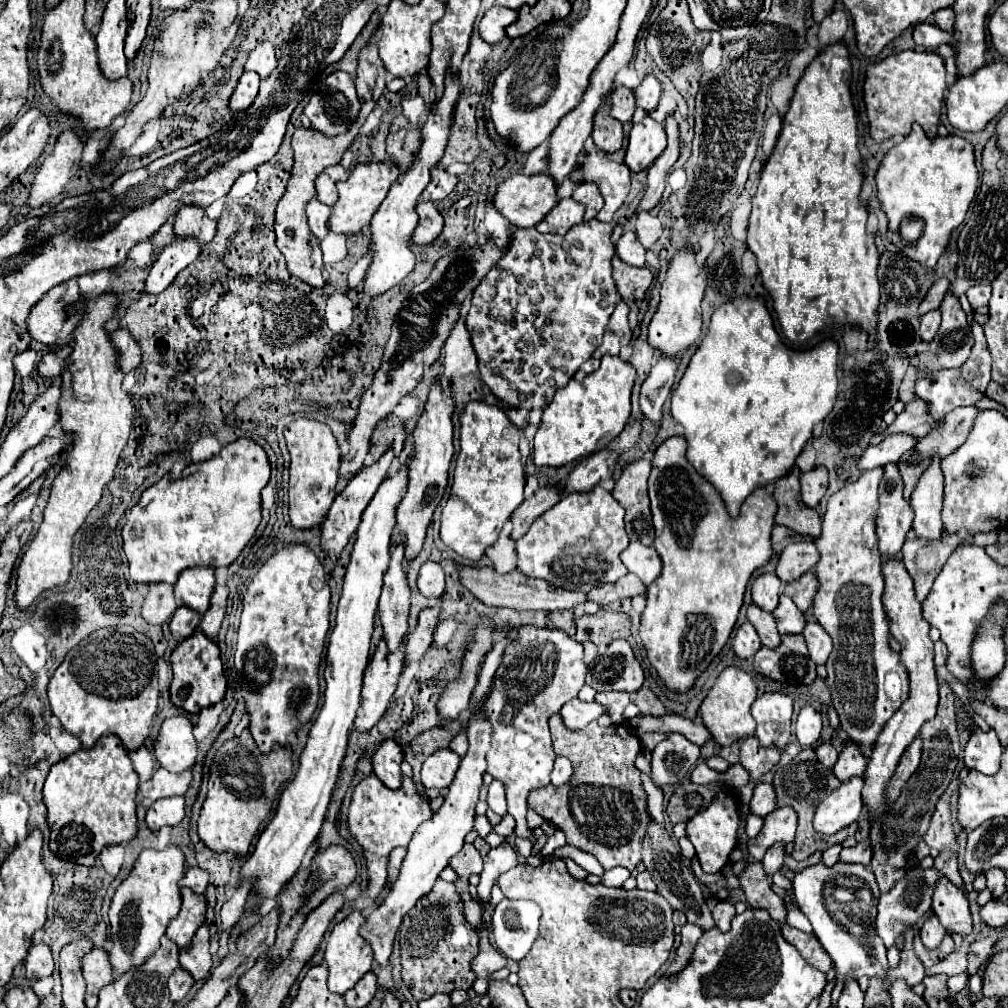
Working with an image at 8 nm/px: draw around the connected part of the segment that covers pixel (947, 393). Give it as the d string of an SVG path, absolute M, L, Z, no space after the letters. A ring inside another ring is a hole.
M977 322L971 324L971 332L975 336L975 350L971 352L971 358L957 370L939 370L939 374L931 374L931 378L919 378L917 380L917 396L925 398L931 406L931 414L943 422L943 416L951 412L957 406L973 406L979 398L983 398L985 388L991 380L991 354L985 344L985 334Z

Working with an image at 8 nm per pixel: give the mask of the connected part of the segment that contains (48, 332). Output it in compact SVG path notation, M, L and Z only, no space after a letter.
M71 278L55 288L51 288L45 296L43 302L37 302L31 308L31 314L27 318L27 330L31 338L43 342L43 344L53 344L57 340L57 334L67 320L67 306L73 302L79 302L81 290L77 284L77 278Z

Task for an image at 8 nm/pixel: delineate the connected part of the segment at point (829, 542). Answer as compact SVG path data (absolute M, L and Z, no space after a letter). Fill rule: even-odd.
M883 466L861 472L857 482L843 486L829 498L827 512L823 516L823 532L815 540L819 550L819 562L815 566L819 578L819 592L813 602L813 614L819 624L833 638L833 652L827 660L827 684L833 696L833 708L839 716L841 728L847 736L863 746L863 750L871 750L879 730L883 730L883 722L891 718L897 710L899 702L907 698L907 670L903 670L897 652L889 648L889 626L887 616L881 604L883 596L883 568L881 554L877 550L877 534L875 534L875 518L879 510L879 482L883 478Z

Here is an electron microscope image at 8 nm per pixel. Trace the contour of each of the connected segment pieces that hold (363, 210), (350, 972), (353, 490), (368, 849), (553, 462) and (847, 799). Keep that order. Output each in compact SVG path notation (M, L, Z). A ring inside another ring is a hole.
M371 162L371 164L357 164L355 170L349 174L345 182L337 182L339 188L339 200L331 208L331 216L327 220L327 228L337 234L359 234L373 218L375 210L387 196L387 190L399 176L399 168L393 166L393 162Z
M353 912L349 918L345 918L343 922L339 922L333 932L327 938L325 944L325 964L329 970L329 990L335 994L345 994L347 990L351 990L365 972L371 970L373 964L373 950L371 946L359 936L359 926L363 924L363 916L359 912Z
M387 450L387 452L381 456L381 460L377 460L377 462L373 462L371 466L359 470L359 474L355 474L355 478L337 494L337 498L333 500L333 504L331 504L331 508L329 508L329 514L327 514L327 518L325 518L323 526L321 526L321 532L323 532L321 546L323 546L323 550L325 550L327 554L333 554L333 556L337 558L337 556L341 554L341 550L347 546L349 536L357 530L357 526L359 526L359 522L361 522L363 510L367 508L367 504L371 502L373 494L377 492L377 488L379 488L381 482L385 480L385 472L387 472L387 468L391 466L391 460L393 460L393 458L395 458L393 450Z
M365 776L353 790L353 798L347 812L347 830L349 834L359 842L365 864L367 864L367 892L371 898L377 898L377 894L383 890L387 882L387 862L389 852L397 846L405 846L411 842L411 834L417 830L421 822L431 818L433 812L429 808L429 802L425 802L411 780L403 780L403 784L397 790L387 788L379 780L371 780L371 776Z
M603 356L599 370L585 376L583 382L569 384L553 396L543 410L539 430L535 434L535 466L563 466L581 456L603 450L615 436L621 434L631 416L631 390L635 368L619 356Z
M851 776L847 782L841 782L815 810L813 826L821 834L835 834L855 822L861 814L861 786L863 778Z

